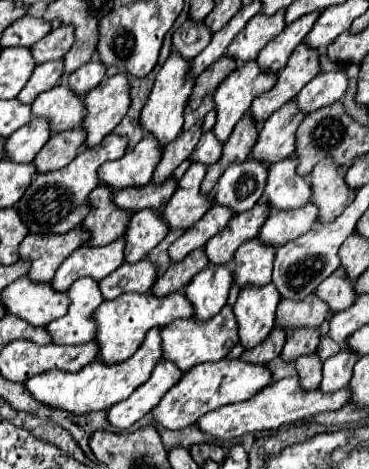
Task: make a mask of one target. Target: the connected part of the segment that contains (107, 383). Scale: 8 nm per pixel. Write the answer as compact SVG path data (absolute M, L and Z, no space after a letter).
M150 329L144 343L140 349L126 361L116 363L116 365L104 365L104 361L96 359L90 365L82 367L78 373L68 373L68 371L46 371L42 375L36 375L26 381L28 391L32 393L34 399L70 411L70 413L88 413L88 411L108 411L112 405L118 401L124 401L126 397L132 395L136 387L146 383L152 375L152 369L160 361L160 331L162 329Z

